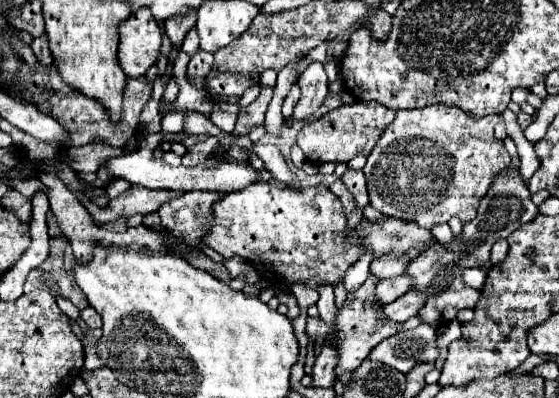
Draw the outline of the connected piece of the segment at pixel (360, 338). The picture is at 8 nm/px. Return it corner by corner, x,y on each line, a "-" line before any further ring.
369,277
355,293
347,293
347,301
345,301
343,309
339,309
339,313
337,313
337,327
333,329
333,335
329,335
329,327
321,319
311,319
311,317
307,319
307,333
313,341
329,339
329,337
337,339
337,347
339,347
337,377
343,371
355,371
379,341
395,335
401,329
401,325
397,325
397,323
379,323
381,307
371,307
371,295
375,295
375,287
377,287
377,281

